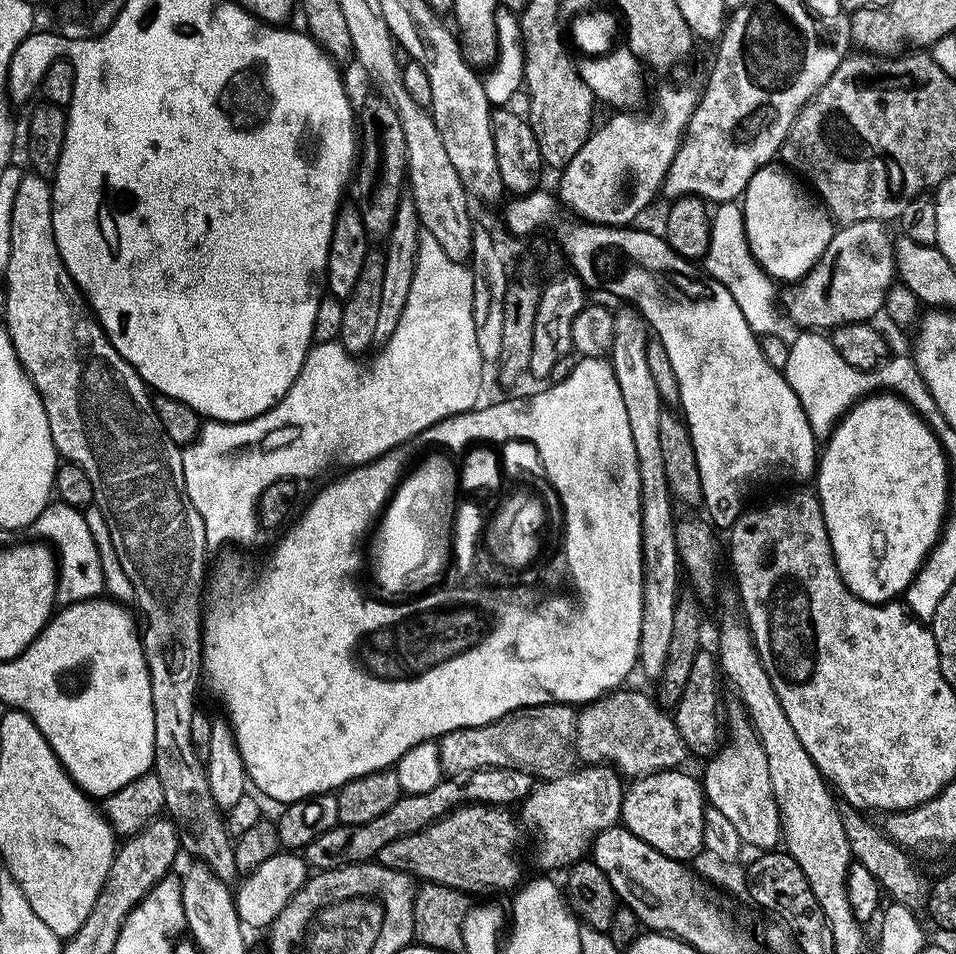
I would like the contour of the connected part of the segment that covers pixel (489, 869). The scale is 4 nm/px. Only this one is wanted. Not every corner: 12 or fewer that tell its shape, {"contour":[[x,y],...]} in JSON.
{"contour":[[464,804],[375,863],[460,892],[521,883],[521,825]]}

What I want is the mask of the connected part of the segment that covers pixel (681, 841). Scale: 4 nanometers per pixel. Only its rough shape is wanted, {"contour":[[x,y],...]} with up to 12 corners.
{"contour":[[685,770],[625,787],[623,827],[671,860],[704,844],[706,797]]}

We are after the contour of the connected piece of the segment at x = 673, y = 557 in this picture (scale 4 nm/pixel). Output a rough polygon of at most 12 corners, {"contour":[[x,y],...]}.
{"contour":[[614,315],[610,363],[642,478],[644,610],[639,667],[659,681],[674,638],[675,546],[650,375],[650,329]]}

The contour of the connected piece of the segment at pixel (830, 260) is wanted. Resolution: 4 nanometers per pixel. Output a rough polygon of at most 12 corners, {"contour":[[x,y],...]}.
{"contour":[[878,220],[841,225],[783,289],[797,329],[865,323],[897,277]]}

